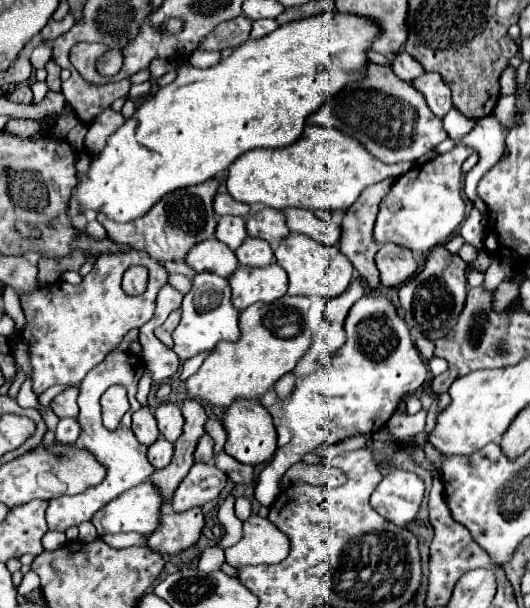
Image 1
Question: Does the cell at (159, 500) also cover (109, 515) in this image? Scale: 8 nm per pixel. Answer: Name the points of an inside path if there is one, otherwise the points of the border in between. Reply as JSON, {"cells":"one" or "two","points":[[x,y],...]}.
{"cells":"one","points":[[134,510]]}

